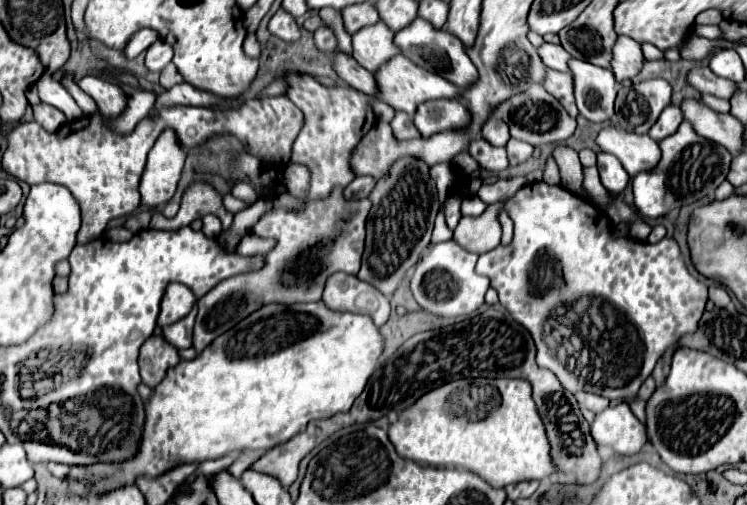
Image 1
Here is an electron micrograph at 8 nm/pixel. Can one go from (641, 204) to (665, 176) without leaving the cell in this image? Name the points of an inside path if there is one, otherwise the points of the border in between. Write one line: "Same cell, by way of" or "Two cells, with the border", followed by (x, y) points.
Same cell, by way of (646, 195)

